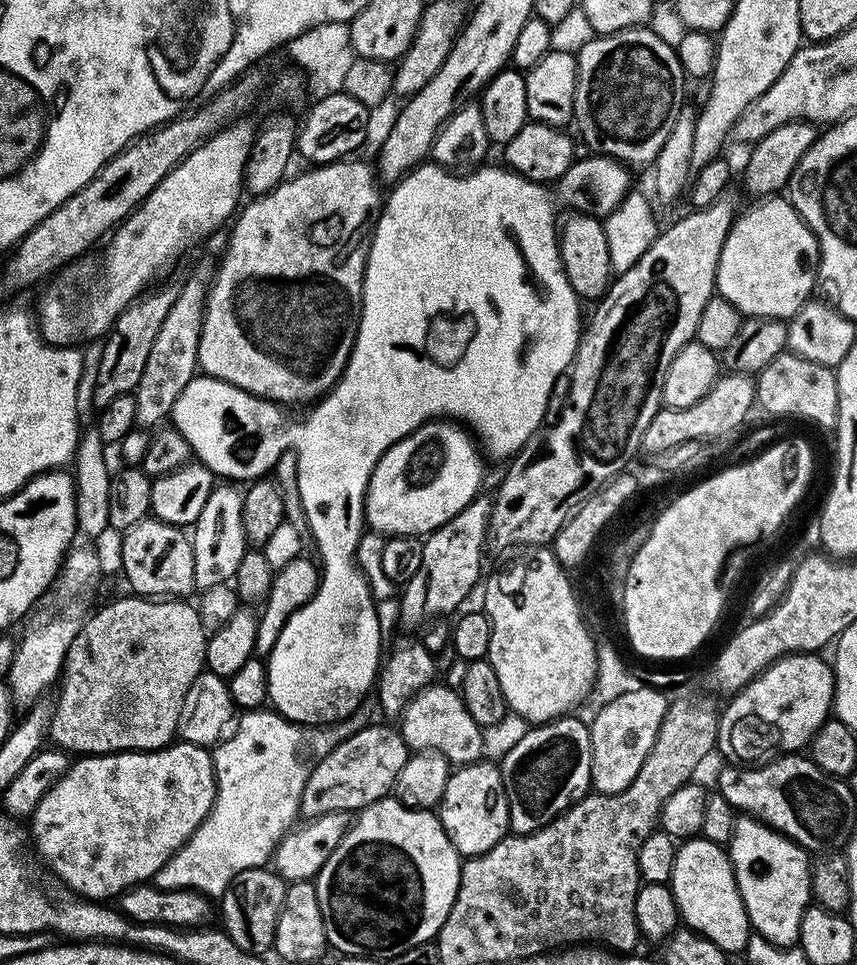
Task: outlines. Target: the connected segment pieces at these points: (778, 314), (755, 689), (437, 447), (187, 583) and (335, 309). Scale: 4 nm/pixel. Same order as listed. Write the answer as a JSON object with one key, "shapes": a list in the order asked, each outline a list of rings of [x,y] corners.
{"shapes":[[[[764,198],[757,208],[737,215],[726,242],[720,251],[720,261],[716,264],[715,291],[729,300],[741,314],[748,318],[767,318],[787,321],[796,315],[799,308],[809,303],[808,296],[818,284],[820,247],[816,236],[791,203],[784,198]]],[[[816,654],[781,656],[746,687],[731,697],[719,713],[716,748],[724,756],[736,755],[741,765],[760,766],[811,745],[812,735],[829,719],[834,708],[836,682],[833,669]]],[[[433,418],[415,428],[409,436],[399,437],[396,443],[381,451],[380,460],[372,471],[368,493],[364,496],[367,527],[392,538],[419,537],[435,532],[477,499],[479,492],[476,491],[484,480],[484,464],[480,456],[482,452],[477,441],[459,423],[448,418]]],[[[155,518],[138,522],[123,533],[120,564],[133,593],[141,598],[188,598],[196,588],[192,537],[183,527]]],[[[341,158],[331,164],[309,167],[309,172],[304,172],[301,176],[293,175],[291,178],[285,178],[274,190],[270,190],[264,196],[249,199],[247,201],[249,204],[243,205],[244,213],[242,208],[231,225],[233,228],[232,237],[228,240],[228,253],[225,254],[220,268],[218,264],[215,269],[208,289],[208,303],[204,310],[196,359],[199,371],[203,375],[224,380],[228,384],[246,390],[251,396],[274,400],[281,406],[311,405],[320,397],[326,396],[344,375],[344,368],[352,356],[352,347],[356,345],[356,335],[360,329],[360,308],[364,304],[364,265],[368,263],[370,237],[382,207],[382,192],[380,196],[381,185],[378,183],[377,169],[371,163],[368,165],[366,161],[356,159]]]]}

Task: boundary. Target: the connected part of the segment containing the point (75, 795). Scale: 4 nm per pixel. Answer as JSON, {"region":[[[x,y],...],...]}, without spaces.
{"region":[[[173,742],[167,748],[157,748],[154,752],[109,752],[107,756],[85,755],[71,765],[68,771],[53,784],[52,788],[33,810],[30,823],[30,836],[36,839],[36,848],[40,856],[53,868],[55,875],[67,884],[77,896],[93,902],[108,902],[119,897],[120,893],[135,888],[137,884],[151,881],[156,871],[196,833],[196,827],[207,818],[216,801],[216,771],[212,765],[212,752],[207,747],[200,747],[185,742]]]}

